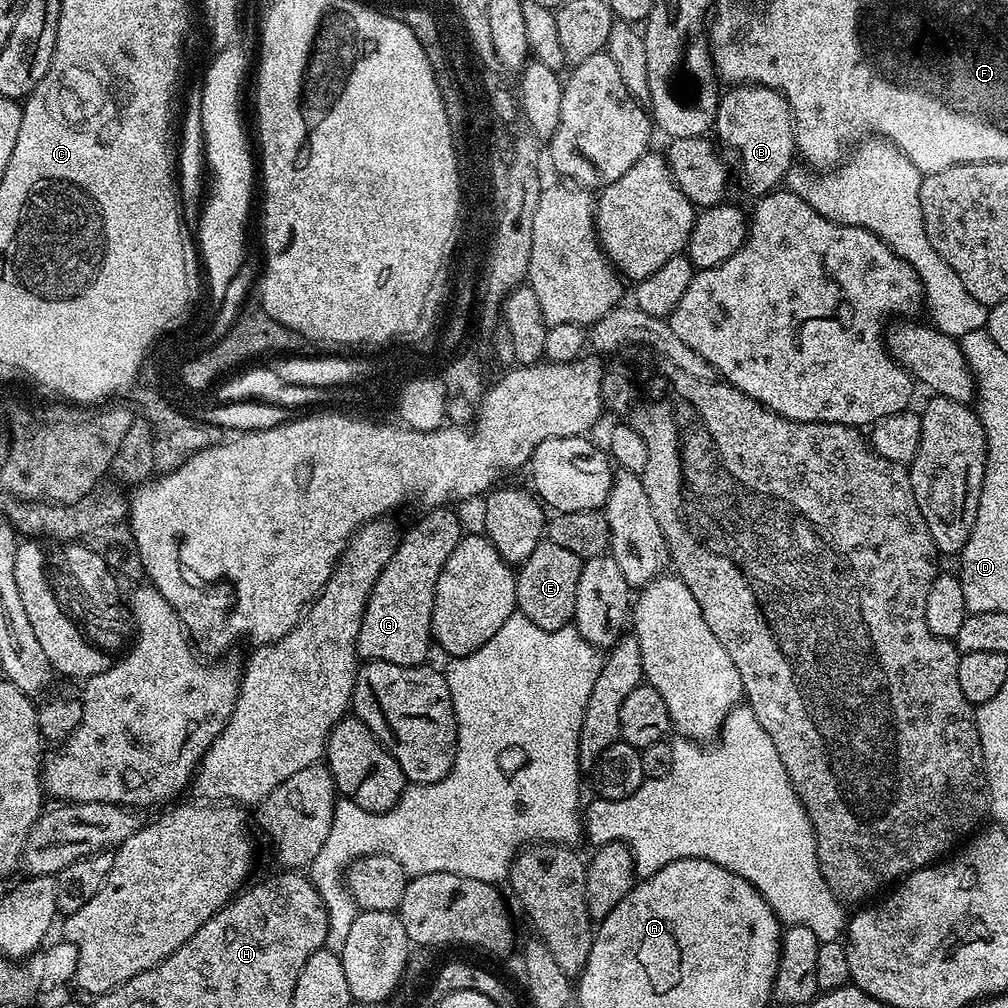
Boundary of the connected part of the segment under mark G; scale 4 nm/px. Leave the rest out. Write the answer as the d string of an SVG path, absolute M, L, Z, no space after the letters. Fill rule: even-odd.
M441 506L425 511L425 516L405 536L403 533L399 537L390 562L386 562L382 574L378 574L378 582L374 582L374 590L368 595L368 605L356 639L356 654L361 661L377 660L398 666L414 666L427 661L428 647L434 644L432 611L436 601L436 583L442 574L442 566L446 566L446 558L454 554L454 546L458 546L462 535L460 520L452 510L451 507Z

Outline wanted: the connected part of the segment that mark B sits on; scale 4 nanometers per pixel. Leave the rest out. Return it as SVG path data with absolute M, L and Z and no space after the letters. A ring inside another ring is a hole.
M737 84L735 86L729 87L727 91L721 95L720 101L718 102L718 106L716 107L716 122L714 125L714 133L716 132L715 139L718 141L720 139L719 147L721 149L729 148L730 151L736 155L736 168L734 164L734 176L740 179L740 184L745 188L746 191L749 192L752 196L761 196L761 198L767 197L769 193L773 190L779 189L781 185L785 183L786 177L793 167L794 157L797 155L796 151L796 126L792 123L792 111L790 110L790 106L788 105L788 99L781 94L781 92L776 92L773 88L767 88L766 86L762 86L761 84Z

